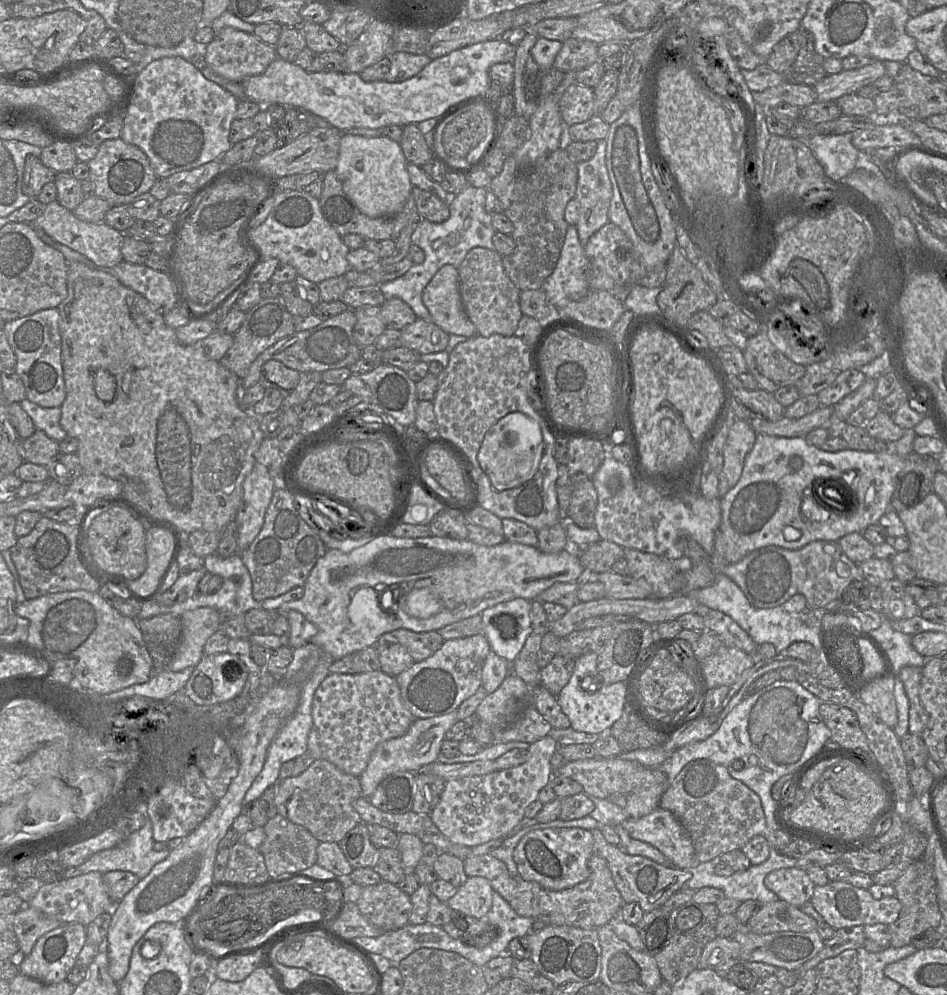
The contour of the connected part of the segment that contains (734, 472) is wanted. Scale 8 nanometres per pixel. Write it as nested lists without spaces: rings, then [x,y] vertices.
[[[734,420],[723,448],[723,470],[730,488],[739,481],[746,455],[755,444],[756,432],[748,421]]]

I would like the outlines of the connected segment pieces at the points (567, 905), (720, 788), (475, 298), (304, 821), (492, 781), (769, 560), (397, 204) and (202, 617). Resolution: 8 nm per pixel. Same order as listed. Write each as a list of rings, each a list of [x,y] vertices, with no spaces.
[[[490,854],[470,855],[464,860],[466,875],[486,878],[492,889],[499,893],[519,916],[543,920],[549,925],[598,929],[619,914],[624,902],[603,857],[593,854],[588,867],[589,876],[585,881],[571,888],[553,891],[541,887],[536,882],[526,881],[519,874],[516,877],[511,876],[506,865]]]
[[[709,760],[688,763],[663,793],[659,807],[670,811],[689,833],[697,862],[711,861],[727,852],[742,849],[754,836],[766,829],[766,818],[759,796],[745,784],[731,777],[726,767]]]
[[[476,247],[471,249],[460,266],[459,291],[464,310],[474,324],[477,335],[489,337],[499,334],[513,336],[523,316],[520,309],[520,290],[507,276],[502,256],[496,251]]]
[[[317,759],[300,775],[277,783],[274,803],[279,815],[306,828],[319,842],[338,843],[349,830],[362,822],[353,807],[353,802],[359,797],[361,797],[359,777],[343,772],[327,760]]]
[[[547,735],[530,744],[527,760],[516,767],[485,775],[451,779],[445,782],[440,801],[430,814],[432,822],[453,843],[472,848],[505,838],[524,818],[526,808],[553,777],[550,759],[558,743]]]
[[[814,541],[798,550],[787,550],[781,547],[768,546],[755,550],[737,563],[721,569],[721,574],[730,578],[743,592],[749,603],[762,609],[782,606],[795,594],[801,594],[806,599],[809,610],[823,608],[828,604],[840,601],[846,587],[856,580],[863,580],[858,564],[852,562],[842,551],[836,541]]]
[[[343,134],[334,171],[360,212],[373,218],[388,217],[400,212],[411,196],[413,186],[406,164],[400,144],[386,136]]]
[[[200,607],[180,616],[182,633],[177,651],[167,669],[173,672],[196,667],[210,636],[217,632],[224,617],[214,608]]]

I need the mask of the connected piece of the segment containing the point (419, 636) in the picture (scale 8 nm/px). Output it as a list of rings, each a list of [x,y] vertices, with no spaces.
[[[397,629],[383,634],[377,645],[400,644],[406,648],[414,662],[421,662],[433,655],[443,641],[438,632],[415,633],[407,629]]]

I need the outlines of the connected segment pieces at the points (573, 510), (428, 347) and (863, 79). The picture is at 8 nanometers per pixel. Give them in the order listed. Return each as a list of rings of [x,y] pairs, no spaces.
[[[584,474],[575,475],[568,508],[569,520],[583,529],[595,527],[597,502],[598,495],[591,477]]]
[[[417,318],[400,330],[402,347],[414,350],[420,355],[442,352],[449,342],[449,334],[434,323]]]
[[[879,60],[858,69],[826,75],[814,86],[817,94],[815,102],[837,101],[843,95],[855,93],[862,87],[873,84],[884,75],[886,70],[883,61]]]

